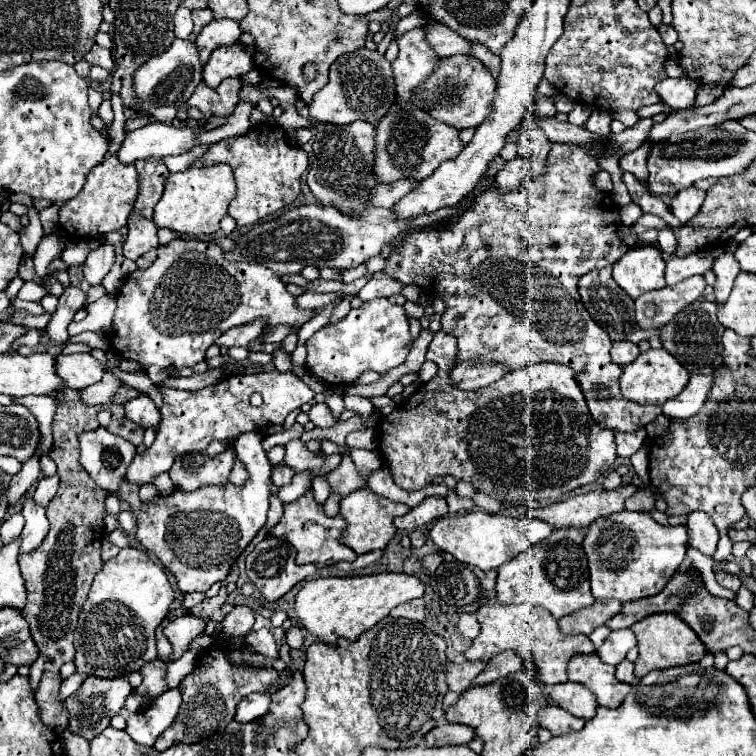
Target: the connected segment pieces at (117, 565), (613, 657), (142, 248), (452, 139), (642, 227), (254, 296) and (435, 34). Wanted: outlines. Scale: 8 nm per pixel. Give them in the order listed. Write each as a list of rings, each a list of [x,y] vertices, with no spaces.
[[[122,548],[120,554],[104,562],[92,582],[92,590],[74,632],[76,670],[102,678],[128,676],[146,662],[158,658],[156,628],[168,616],[176,594],[168,574],[142,548]]]
[[[624,628],[624,630],[614,630],[606,642],[598,648],[598,656],[606,662],[606,664],[612,664],[616,666],[618,662],[622,662],[628,654],[630,648],[634,648],[638,644],[634,632],[630,628]]]
[[[132,212],[128,218],[128,238],[124,244],[124,258],[138,260],[144,252],[158,246],[156,236],[158,226],[152,220],[146,220],[140,212]]]
[[[390,110],[376,126],[376,162],[374,172],[378,182],[394,182],[400,178],[428,178],[442,162],[454,160],[466,144],[460,140],[460,132],[434,120],[428,112],[416,110]]]
[[[642,214],[642,218],[632,226],[632,230],[634,230],[634,232],[646,232],[646,230],[650,230],[650,228],[660,230],[660,228],[664,228],[664,226],[668,226],[668,224],[666,224],[662,218],[652,216],[652,214]]]
[[[172,240],[166,246],[158,246],[158,260],[152,262],[146,270],[136,270],[126,276],[124,286],[116,296],[116,314],[114,314],[114,334],[112,348],[118,356],[126,360],[136,360],[142,368],[156,364],[160,368],[184,368],[194,366],[204,360],[206,350],[216,344],[218,336],[234,326],[248,324],[256,318],[270,318],[272,326],[298,326],[308,322],[314,316],[314,310],[300,310],[294,304],[294,296],[286,292],[284,282],[262,268],[260,264],[250,262],[228,262],[224,258],[222,246],[202,240]]]
[[[430,24],[426,26],[426,38],[430,46],[444,58],[444,56],[456,56],[456,54],[472,54],[472,42],[458,36],[444,24]]]

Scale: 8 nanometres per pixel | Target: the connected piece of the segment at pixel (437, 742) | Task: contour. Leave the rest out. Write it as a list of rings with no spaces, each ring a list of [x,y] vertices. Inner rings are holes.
[[[442,724],[426,734],[426,746],[448,746],[448,744],[468,744],[474,738],[474,728],[464,724]]]

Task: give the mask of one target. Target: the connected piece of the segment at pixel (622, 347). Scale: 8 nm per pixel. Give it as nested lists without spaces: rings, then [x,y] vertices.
[[[614,342],[614,346],[612,346],[612,360],[620,366],[630,364],[634,358],[638,358],[638,354],[640,354],[640,350],[632,342]]]

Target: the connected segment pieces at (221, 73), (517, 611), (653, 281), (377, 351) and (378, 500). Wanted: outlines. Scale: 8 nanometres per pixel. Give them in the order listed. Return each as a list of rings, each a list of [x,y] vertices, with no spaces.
[[[230,44],[212,52],[204,66],[204,82],[216,88],[224,78],[242,76],[254,68],[254,48],[246,44]]]
[[[486,604],[478,608],[476,618],[480,622],[480,634],[474,638],[472,646],[464,652],[466,660],[490,660],[498,652],[512,648],[516,650],[530,666],[530,670],[536,670],[536,680],[544,684],[560,684],[568,680],[566,664],[574,654],[588,654],[594,652],[594,644],[588,636],[566,636],[558,628],[558,620],[546,612],[542,606],[532,604],[520,604],[520,606],[508,606],[508,604]]]
[[[652,244],[630,248],[614,264],[614,280],[632,298],[638,298],[650,290],[664,288],[666,282],[664,282],[662,250]]]
[[[376,298],[372,302],[364,302],[356,310],[352,308],[340,322],[318,330],[306,342],[306,368],[310,368],[310,372],[328,386],[346,386],[368,370],[386,374],[388,370],[404,364],[414,342],[416,338],[410,334],[404,308],[392,304],[388,298]]]
[[[360,488],[350,492],[348,496],[342,498],[340,502],[340,516],[348,522],[348,528],[342,532],[342,544],[346,544],[348,548],[352,548],[356,554],[366,554],[372,550],[384,550],[386,544],[394,538],[396,528],[394,528],[394,518],[396,516],[404,516],[410,512],[408,504],[400,504],[400,502],[392,502],[384,496],[374,494],[368,488]]]

